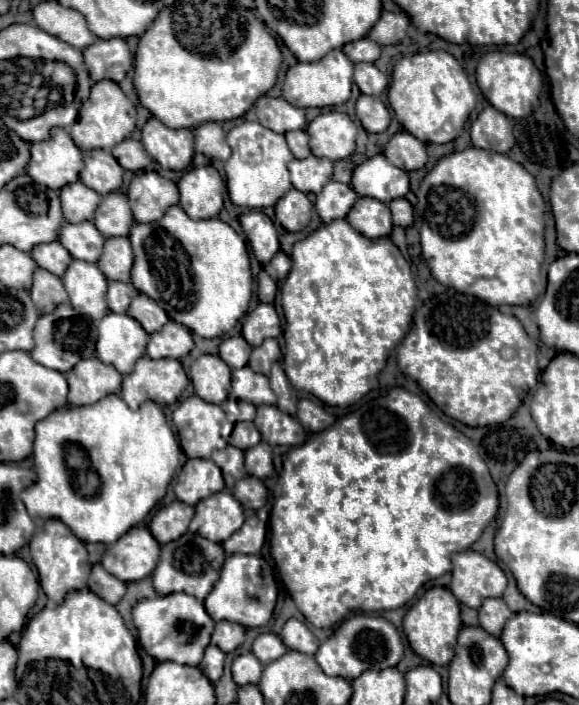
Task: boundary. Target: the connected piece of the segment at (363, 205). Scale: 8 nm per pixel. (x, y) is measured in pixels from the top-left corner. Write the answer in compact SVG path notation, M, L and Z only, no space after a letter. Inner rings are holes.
M359 197L347 215L347 221L365 237L387 237L393 229L389 207L371 197Z

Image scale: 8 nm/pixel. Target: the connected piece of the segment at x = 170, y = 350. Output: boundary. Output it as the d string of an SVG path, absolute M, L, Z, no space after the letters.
M169 321L161 331L153 333L147 345L147 355L153 359L161 357L173 357L181 359L193 349L193 337L191 331L175 321Z

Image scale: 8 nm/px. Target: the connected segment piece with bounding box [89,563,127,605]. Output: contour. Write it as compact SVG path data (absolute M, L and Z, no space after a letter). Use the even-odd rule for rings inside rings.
M97 563L97 565L93 565L93 571L89 575L89 589L93 593L97 593L101 599L105 599L107 603L117 605L121 601L121 597L125 595L127 587L123 581L119 581L109 571L105 571L101 563Z

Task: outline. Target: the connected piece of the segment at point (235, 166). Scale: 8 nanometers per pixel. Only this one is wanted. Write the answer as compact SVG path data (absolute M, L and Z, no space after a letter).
M243 121L241 125L235 125L227 133L227 141L233 151L231 157L225 161L227 191L229 191L229 199L235 205L249 207L249 209L271 207L293 187L287 169L289 161L293 161L293 153L289 153L283 135L263 127L257 121Z

